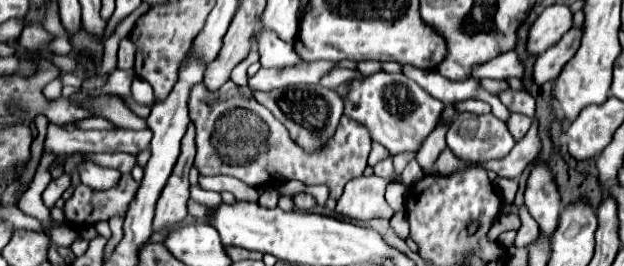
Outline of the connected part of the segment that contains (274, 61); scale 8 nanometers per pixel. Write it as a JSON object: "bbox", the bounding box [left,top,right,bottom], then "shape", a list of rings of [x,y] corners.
{"bbox":[257,31,307,69],"shape":[[[261,31],[257,41],[259,41],[259,55],[261,55],[261,65],[263,67],[283,69],[283,67],[295,67],[295,65],[307,63],[295,53],[293,43],[281,41],[271,31]]]}

